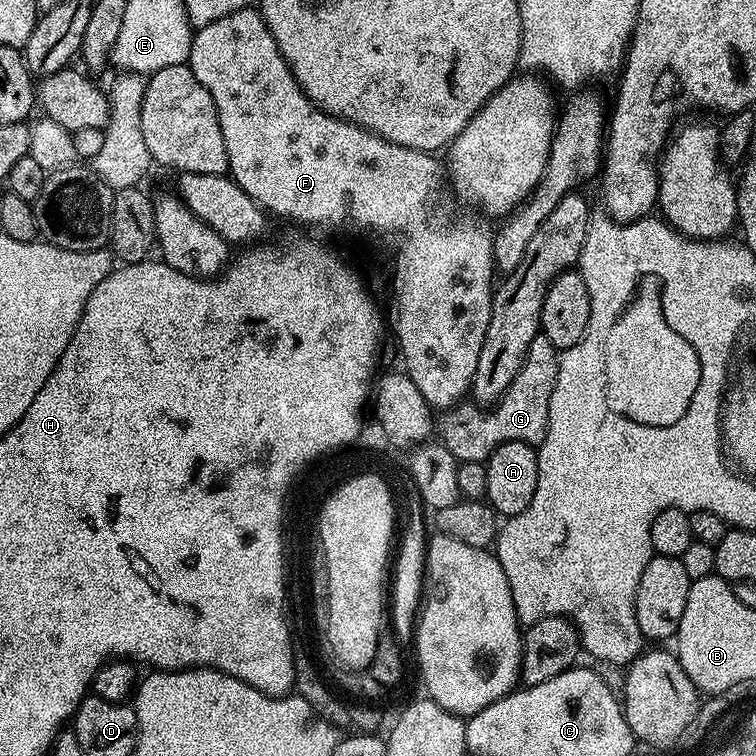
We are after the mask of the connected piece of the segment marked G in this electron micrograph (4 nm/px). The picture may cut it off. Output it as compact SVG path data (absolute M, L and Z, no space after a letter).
M543 334L536 336L524 359L522 370L518 370L512 385L491 410L485 410L475 402L461 402L456 407L447 409L441 415L444 416L441 420L439 417L439 443L444 444L456 460L465 464L487 461L494 450L506 442L526 442L539 446L548 433L550 394L554 394L559 365L558 349L552 345L550 338Z

